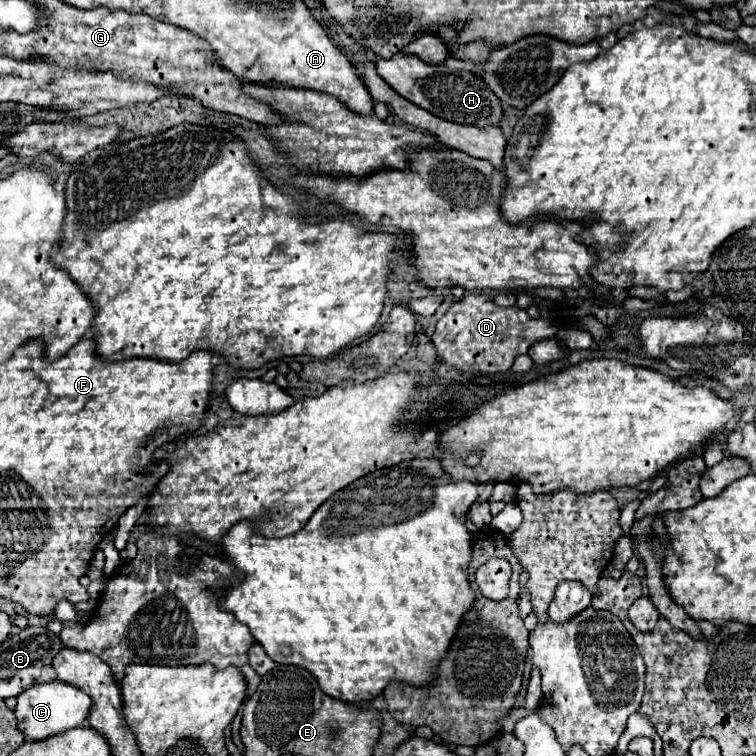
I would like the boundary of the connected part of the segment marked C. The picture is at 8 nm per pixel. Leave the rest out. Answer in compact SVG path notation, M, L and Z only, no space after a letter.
M53 680L49 684L35 684L21 692L17 696L17 706L15 706L15 718L17 718L17 728L23 732L27 740L47 740L55 734L63 734L71 728L77 728L85 722L87 714L91 710L91 698L85 696L79 688Z

